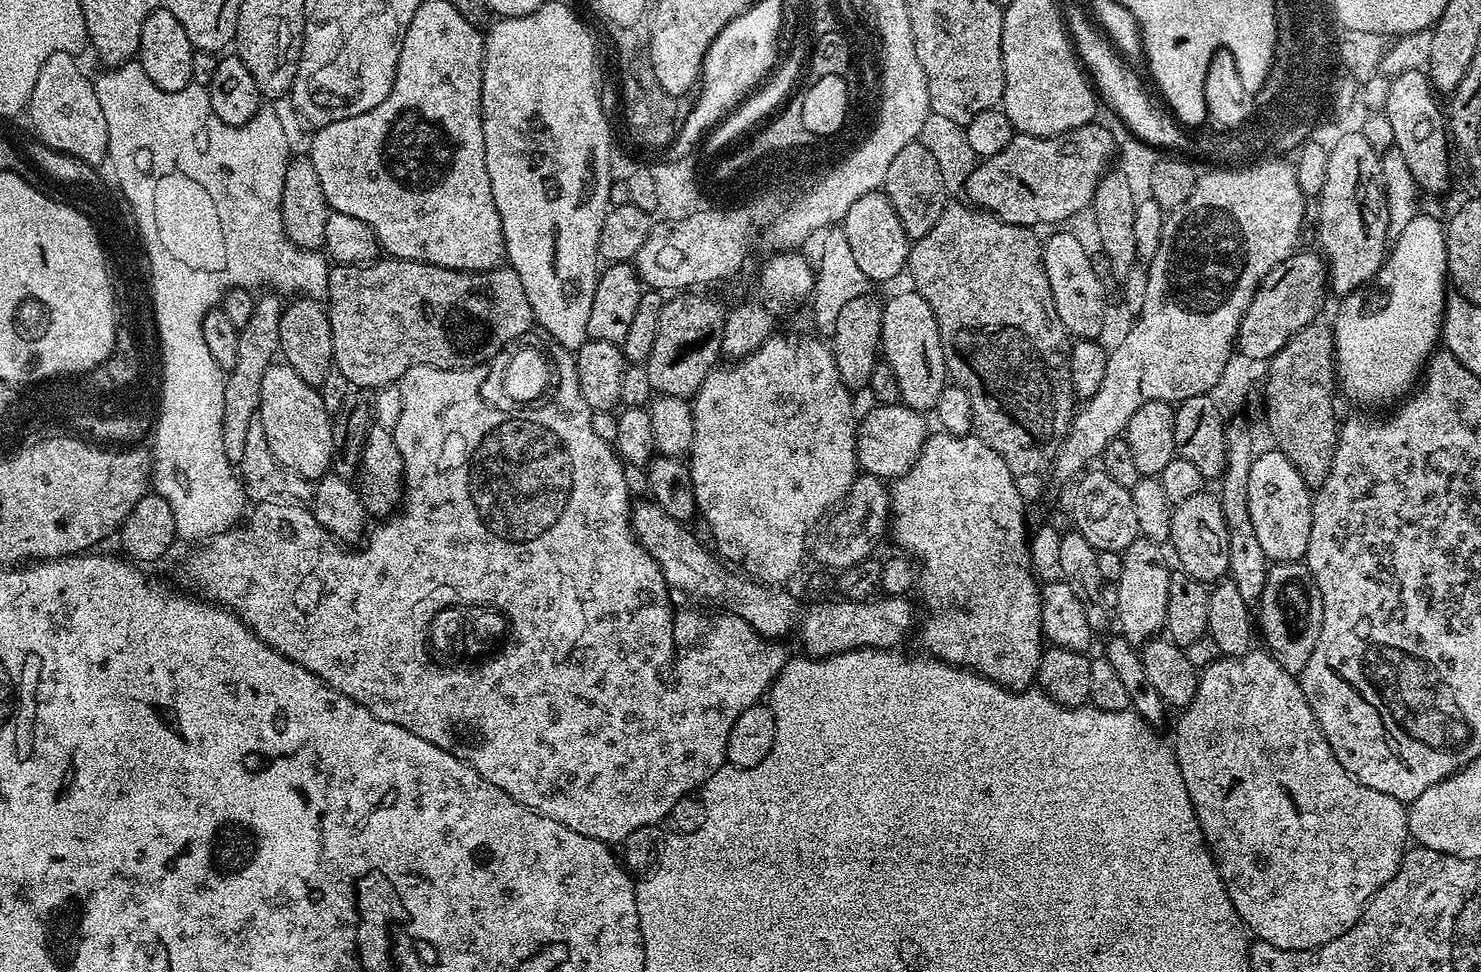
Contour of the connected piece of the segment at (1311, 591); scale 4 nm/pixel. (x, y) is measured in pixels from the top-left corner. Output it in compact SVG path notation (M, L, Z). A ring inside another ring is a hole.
M1286 560L1276 562L1269 567L1266 574L1266 586L1258 601L1258 632L1264 635L1267 651L1291 676L1299 677L1300 671L1310 662L1310 654L1314 654L1314 646L1318 646L1318 634L1322 630L1322 594L1318 590L1318 582L1309 570L1307 563Z

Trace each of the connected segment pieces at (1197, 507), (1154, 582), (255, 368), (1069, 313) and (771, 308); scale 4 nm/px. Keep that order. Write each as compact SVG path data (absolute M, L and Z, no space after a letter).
M1205 490L1186 498L1172 510L1170 545L1180 559L1179 567L1194 578L1205 582L1219 582L1228 576L1230 542L1226 518L1222 514L1219 495Z
M1139 539L1134 541L1129 548L1122 554L1122 578L1115 581L1118 590L1118 602L1114 609L1115 619L1120 619L1119 635L1124 636L1133 646L1143 646L1148 643L1153 634L1159 633L1164 628L1166 622L1166 602L1170 594L1170 568L1160 564L1164 556L1160 553L1161 545L1154 540Z
M276 294L260 296L256 302L254 314L246 322L246 326L240 329L238 338L238 362L227 373L224 381L224 409L222 410L222 446L226 446L226 458L229 464L239 465L242 458L242 450L246 450L246 433L250 427L250 418L254 418L260 411L260 395L262 394L262 374L277 359L280 351L279 344L279 318L282 311L281 297Z
M1056 232L1042 244L1044 250L1044 269L1050 282L1050 290L1054 298L1054 306L1058 310L1058 318L1062 318L1062 326L1069 337L1076 340L1094 340L1099 337L1104 326L1105 285L1094 274L1092 256L1084 249L1084 244L1072 232Z
M785 250L769 255L769 260L760 268L756 276L756 285L752 293L724 317L722 330L721 353L728 358L749 356L763 340L768 339L777 331L776 319L784 316L795 304L809 299L814 287L814 268L808 265L808 260L796 250Z

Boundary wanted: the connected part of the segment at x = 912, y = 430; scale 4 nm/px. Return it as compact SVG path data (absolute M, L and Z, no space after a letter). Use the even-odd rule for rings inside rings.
M902 402L876 406L859 419L856 429L856 460L859 469L879 480L893 480L908 472L920 456L928 437L926 419Z

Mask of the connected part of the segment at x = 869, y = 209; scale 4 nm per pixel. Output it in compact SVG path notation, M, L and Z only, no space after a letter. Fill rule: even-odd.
M883 191L868 196L864 202L854 202L850 206L854 212L852 226L842 226L846 242L850 242L850 250L854 253L854 262L858 270L870 282L876 280L892 280L899 272L905 271L908 262L910 241L902 230L902 222ZM862 204L862 206L860 206Z

